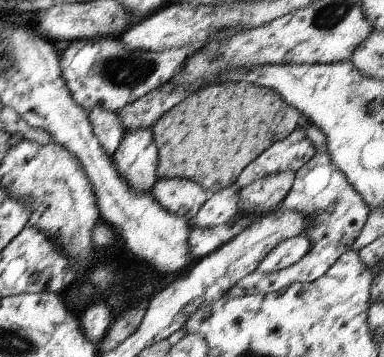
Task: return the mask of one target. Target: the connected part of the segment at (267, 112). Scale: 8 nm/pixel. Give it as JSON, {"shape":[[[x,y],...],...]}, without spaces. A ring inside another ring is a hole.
{"shape":[[[231,81],[227,83],[213,82],[209,86],[199,88],[195,92],[187,95],[185,100],[182,100],[177,106],[171,108],[157,119],[157,122],[151,127],[153,131],[153,138],[155,141],[155,146],[158,148],[158,166],[157,174],[158,178],[171,178],[171,177],[185,177],[188,179],[193,179],[198,182],[205,190],[210,193],[216,193],[217,191],[226,189],[235,185],[236,180],[239,178],[243,169],[252,161],[255,160],[264,150],[267,150],[275,142],[279,142],[284,138],[287,138],[291,132],[296,129],[296,125],[303,119],[302,114],[291,105],[288,105],[283,97],[275,92],[273,89],[268,89],[253,83],[248,83],[247,81],[241,81],[238,83],[232,83]]]}

